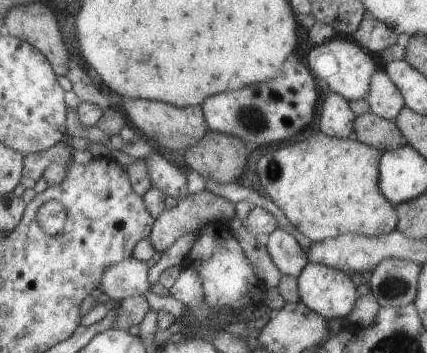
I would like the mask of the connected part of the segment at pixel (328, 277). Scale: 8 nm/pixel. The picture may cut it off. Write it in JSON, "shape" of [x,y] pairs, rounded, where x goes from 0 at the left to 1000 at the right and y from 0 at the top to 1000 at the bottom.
{"shape":[[[724,742],[696,790],[705,853],[761,904],[810,901],[829,878],[838,802],[808,771]]]}

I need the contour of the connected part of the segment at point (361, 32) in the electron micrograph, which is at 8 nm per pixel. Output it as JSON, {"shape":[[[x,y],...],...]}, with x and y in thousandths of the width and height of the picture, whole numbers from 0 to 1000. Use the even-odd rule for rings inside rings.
{"shape":[[[848,54],[841,76],[827,91],[827,108],[859,144],[888,156],[918,125],[927,125],[932,99],[911,74],[881,57]]]}

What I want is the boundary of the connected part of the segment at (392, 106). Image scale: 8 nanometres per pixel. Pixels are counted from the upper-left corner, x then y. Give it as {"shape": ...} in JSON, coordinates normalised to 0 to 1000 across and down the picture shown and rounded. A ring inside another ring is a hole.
{"shape":[[[881,201],[867,229],[867,255],[855,275],[881,329],[918,340],[948,303],[948,283],[904,201]]]}

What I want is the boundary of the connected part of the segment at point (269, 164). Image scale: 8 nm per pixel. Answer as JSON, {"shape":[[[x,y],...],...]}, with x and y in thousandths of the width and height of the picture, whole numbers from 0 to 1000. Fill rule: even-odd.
{"shape":[[[731,380],[726,397],[703,397],[618,436],[604,459],[604,499],[623,552],[731,688],[810,660],[878,671],[918,657],[934,626],[925,581],[895,550],[888,530],[890,445],[885,422],[845,405],[829,388],[799,394],[766,380]]]}

